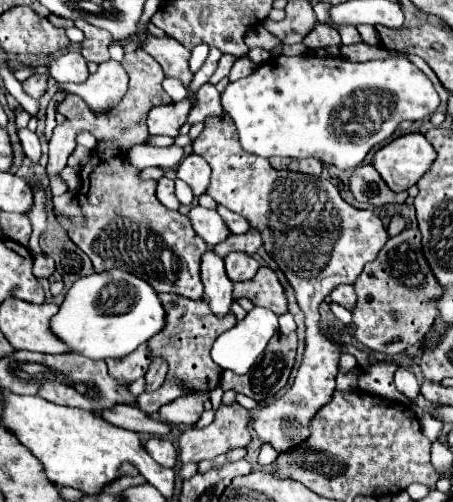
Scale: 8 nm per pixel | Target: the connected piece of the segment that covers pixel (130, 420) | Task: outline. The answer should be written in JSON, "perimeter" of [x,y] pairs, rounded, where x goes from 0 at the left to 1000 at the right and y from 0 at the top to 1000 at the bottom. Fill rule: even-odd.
{"perimeter":[[[274,809],[274,813],[247,813],[238,829],[230,829],[243,845],[287,857],[287,861],[309,861],[309,865],[344,865],[344,869],[371,869],[375,849],[366,841],[340,837],[322,829],[309,813],[300,809]]]}

